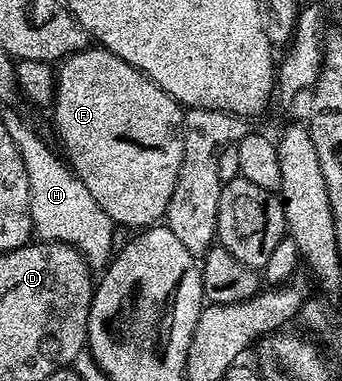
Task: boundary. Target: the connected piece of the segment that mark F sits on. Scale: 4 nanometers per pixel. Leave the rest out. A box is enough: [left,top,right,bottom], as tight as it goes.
[53,48,186,228]

